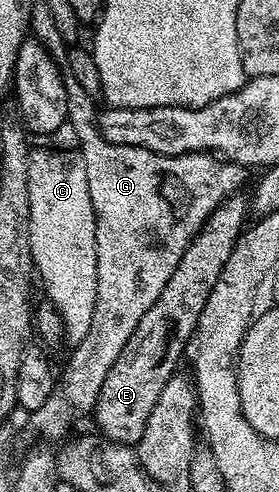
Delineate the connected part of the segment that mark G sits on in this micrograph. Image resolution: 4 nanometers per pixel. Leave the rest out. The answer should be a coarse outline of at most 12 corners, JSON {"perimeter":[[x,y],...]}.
{"perimeter":[[81,129],[88,334],[29,417],[65,437],[204,222],[246,180]]}

